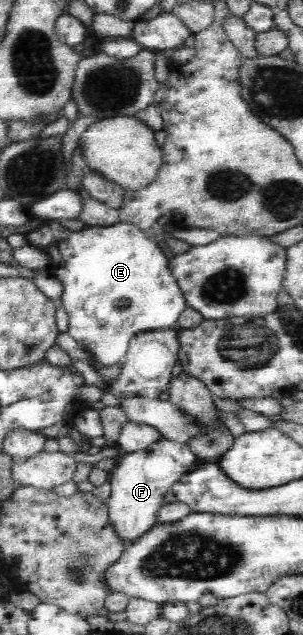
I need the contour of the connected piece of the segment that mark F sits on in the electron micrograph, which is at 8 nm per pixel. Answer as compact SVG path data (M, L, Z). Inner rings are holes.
M163 438L153 441L147 448L139 449L139 452L122 453L111 471L111 496L106 502L107 519L116 538L129 547L147 535L158 524L158 515L165 504L165 494L199 464L201 462L189 445Z

